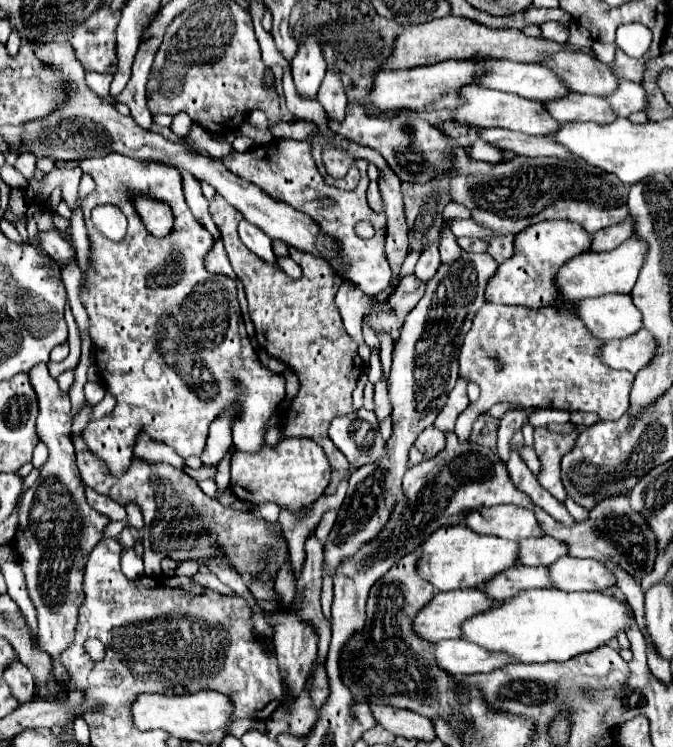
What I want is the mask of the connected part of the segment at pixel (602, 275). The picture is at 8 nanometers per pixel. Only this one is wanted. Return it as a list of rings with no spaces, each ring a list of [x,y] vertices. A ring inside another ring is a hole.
[[[632,236],[610,252],[586,252],[570,258],[566,264],[562,264],[562,268],[558,268],[558,276],[554,282],[558,284],[558,292],[562,292],[562,300],[566,300],[568,304],[572,302],[576,304],[582,298],[590,296],[630,294],[636,284],[640,266],[644,262],[644,254],[646,244],[640,242],[636,236]]]

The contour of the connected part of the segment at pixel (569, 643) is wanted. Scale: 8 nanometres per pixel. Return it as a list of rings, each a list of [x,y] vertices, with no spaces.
[[[530,588],[518,592],[518,596],[512,596],[510,600],[498,602],[498,606],[486,612],[480,612],[480,616],[466,620],[466,624],[462,624],[462,638],[482,648],[490,648],[490,652],[506,652],[522,664],[548,660],[560,662],[606,644],[628,624],[628,608],[614,596],[604,596],[600,592]]]

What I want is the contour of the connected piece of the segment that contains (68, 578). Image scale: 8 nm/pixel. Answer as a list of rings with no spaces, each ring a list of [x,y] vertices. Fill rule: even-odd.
[[[38,364],[30,372],[30,382],[38,394],[40,416],[38,416],[38,436],[48,446],[48,462],[40,468],[40,476],[32,488],[28,488],[18,500],[18,528],[12,540],[18,564],[26,578],[28,596],[36,606],[38,614],[38,644],[52,656],[54,676],[66,686],[68,672],[60,664],[60,654],[68,648],[74,638],[74,626],[78,618],[78,608],[84,600],[84,566],[90,548],[102,540],[110,518],[96,512],[86,502],[84,484],[78,476],[74,444],[70,440],[70,398],[64,394],[56,380],[48,372],[48,364]]]

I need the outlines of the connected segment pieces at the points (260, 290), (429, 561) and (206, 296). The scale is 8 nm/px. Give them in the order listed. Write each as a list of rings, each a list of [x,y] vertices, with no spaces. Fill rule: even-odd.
[[[218,194],[210,202],[210,216],[220,228],[230,264],[244,284],[250,318],[254,322],[260,346],[270,356],[288,362],[288,366],[300,378],[300,392],[286,408],[286,422],[282,422],[282,434],[308,436],[324,448],[324,454],[332,466],[330,484],[326,486],[324,494],[334,494],[336,484],[346,476],[350,462],[328,438],[328,424],[334,416],[352,412],[352,390],[356,388],[356,382],[364,370],[362,360],[356,352],[358,346],[354,338],[346,334],[340,312],[334,304],[334,296],[338,290],[338,274],[326,264],[326,260],[298,248],[290,248],[290,258],[302,266],[302,278],[292,280],[278,266],[262,262],[242,244],[238,236],[238,222],[242,220],[242,214]]]
[[[462,524],[442,526],[420,544],[418,574],[430,582],[436,590],[456,590],[456,588],[478,588],[494,574],[516,564],[518,542],[502,540],[498,536],[478,534]]]
[[[120,154],[86,158],[84,170],[94,178],[94,182],[98,182],[98,188],[82,202],[84,222],[90,238],[90,288],[84,288],[84,284],[80,286],[80,300],[90,318],[90,338],[96,346],[94,352],[100,354],[100,376],[106,382],[106,390],[116,398],[116,408],[106,418],[90,422],[82,432],[82,440],[86,448],[90,448],[92,456],[106,464],[108,474],[118,478],[130,468],[132,450],[140,434],[148,434],[152,440],[172,446],[184,460],[190,456],[200,456],[206,446],[204,442],[208,436],[208,426],[218,412],[222,412],[222,408],[230,408],[234,404],[244,408],[252,402],[252,396],[268,398],[266,402],[274,402],[274,406],[278,406],[284,400],[286,380],[282,374],[264,368],[246,334],[242,342],[244,328],[236,300],[236,282],[228,276],[210,274],[206,270],[204,258],[212,250],[214,238],[192,216],[184,198],[180,172],[158,162],[134,160]],[[136,196],[150,196],[172,208],[174,226],[168,236],[156,238],[144,228],[134,206]],[[98,204],[116,204],[126,214],[128,234],[122,242],[112,242],[92,228],[90,212]],[[234,380],[246,388],[246,394],[240,394],[242,390],[234,384]]]

